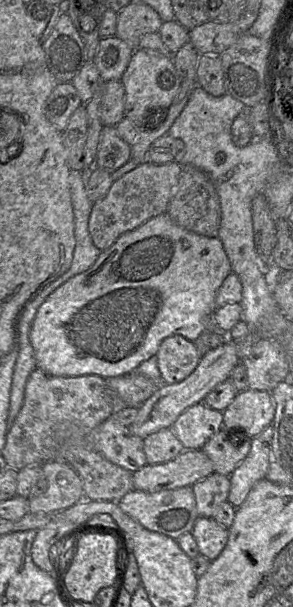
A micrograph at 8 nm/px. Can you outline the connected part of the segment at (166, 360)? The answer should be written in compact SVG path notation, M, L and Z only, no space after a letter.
M180 335L164 339L156 357L162 381L166 385L185 380L201 360L195 344Z

